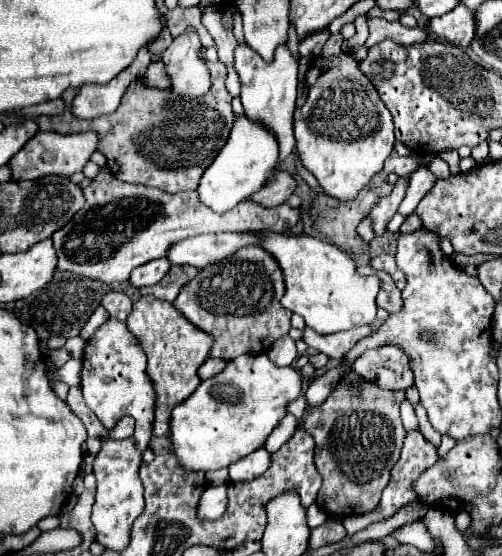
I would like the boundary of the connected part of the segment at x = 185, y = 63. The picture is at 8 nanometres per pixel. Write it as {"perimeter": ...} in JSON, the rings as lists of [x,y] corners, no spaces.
{"perimeter":[[[186,30],[184,36],[172,40],[162,52],[162,62],[172,78],[172,90],[182,98],[198,98],[210,88],[210,74],[206,62],[198,58],[200,40],[194,30]]]}

